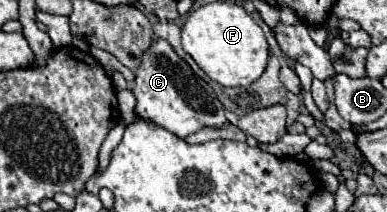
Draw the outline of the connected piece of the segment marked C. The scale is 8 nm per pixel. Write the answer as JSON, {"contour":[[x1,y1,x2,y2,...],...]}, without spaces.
{"contour":[[163,39,155,41,155,57,153,51,143,53,143,63,135,73,135,87,131,91,137,97,135,113,147,121,155,121,177,137,187,137,201,131,203,127,221,129,227,125,225,109,215,97,211,85,203,79,199,81,187,63,183,69,183,59]]}

